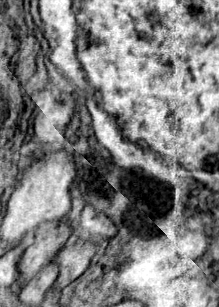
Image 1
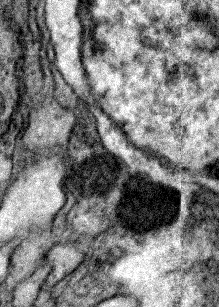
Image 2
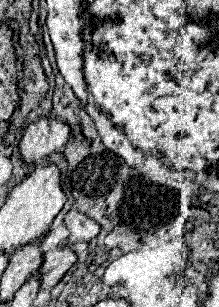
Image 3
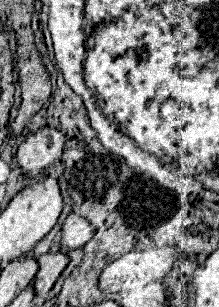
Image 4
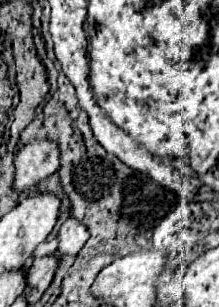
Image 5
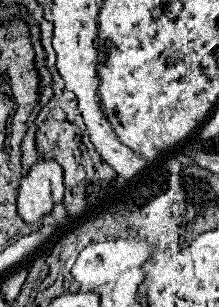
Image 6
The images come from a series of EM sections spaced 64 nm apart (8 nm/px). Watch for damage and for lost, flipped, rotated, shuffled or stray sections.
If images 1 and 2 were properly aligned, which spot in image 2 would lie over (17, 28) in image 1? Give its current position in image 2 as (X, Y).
(22, 34)

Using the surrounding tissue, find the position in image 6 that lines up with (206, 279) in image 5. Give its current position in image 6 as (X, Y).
(203, 266)

